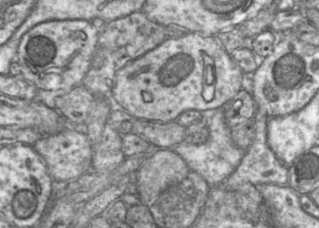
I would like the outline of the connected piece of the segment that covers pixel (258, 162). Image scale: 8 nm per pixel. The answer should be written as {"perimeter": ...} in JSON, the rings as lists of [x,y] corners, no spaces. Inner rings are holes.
{"perimeter":[[[258,108],[254,115],[255,138],[251,146],[235,171],[218,186],[237,189],[243,184],[288,185],[288,167],[281,163],[267,143],[268,119],[268,115]]]}

